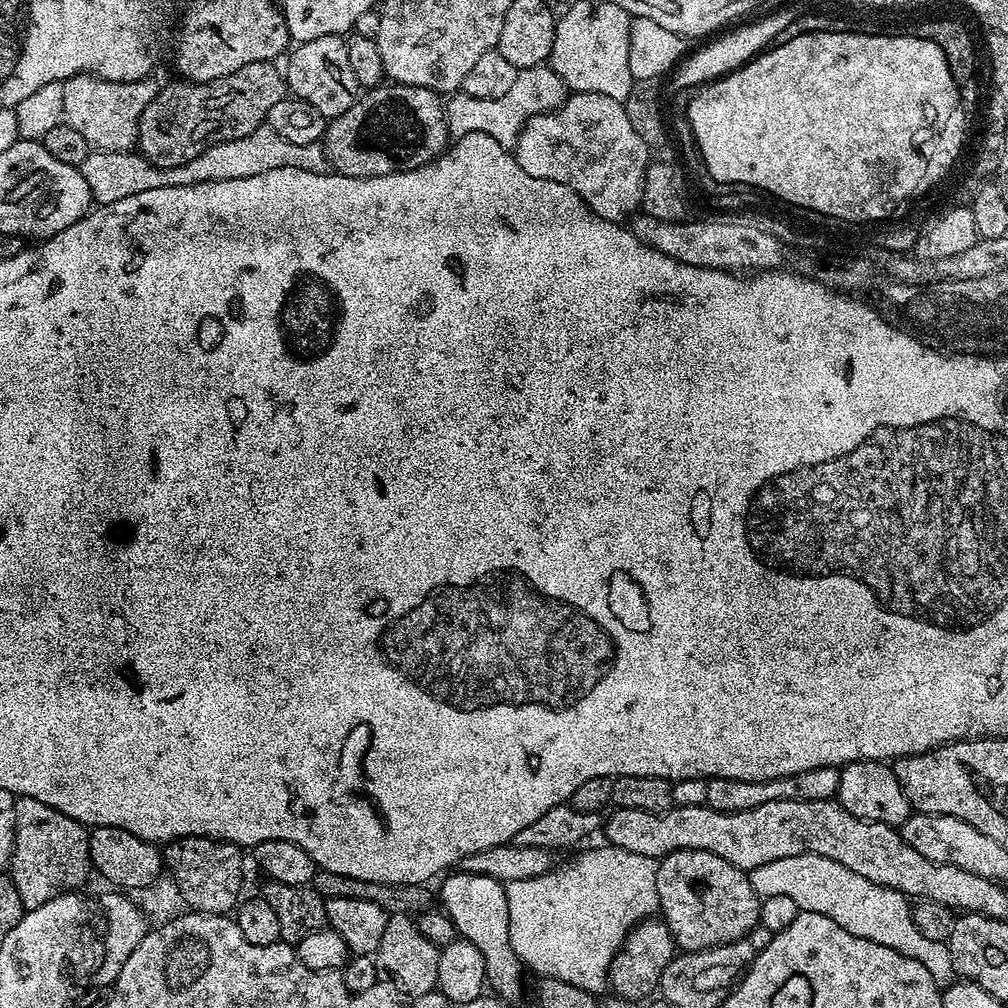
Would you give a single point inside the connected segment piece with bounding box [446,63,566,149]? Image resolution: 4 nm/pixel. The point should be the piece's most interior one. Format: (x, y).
(538, 89)

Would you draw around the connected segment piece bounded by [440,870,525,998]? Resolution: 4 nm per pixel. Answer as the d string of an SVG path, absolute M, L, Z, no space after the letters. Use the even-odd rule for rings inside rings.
M459 870L445 875L443 880L440 900L444 903L453 926L460 931L457 933L474 946L478 946L478 950L482 952L482 958L486 962L486 980L491 991L500 998L518 995L524 984L525 973L522 971L518 954L514 954L508 941L510 906L506 902L505 885L486 874L470 874Z

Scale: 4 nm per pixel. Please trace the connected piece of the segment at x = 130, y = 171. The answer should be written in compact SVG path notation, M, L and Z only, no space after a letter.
M261 126L244 138L209 144L208 149L200 156L173 168L159 168L136 150L126 152L92 150L89 151L86 162L82 162L79 167L81 174L86 178L86 186L90 186L93 201L97 205L118 202L130 194L142 194L142 190L202 182L222 182L230 178L250 178L254 174L266 174L266 170L279 168L297 168L322 174L329 171L330 165L328 156L324 153L323 143L286 142L286 138L282 138L282 134L278 134L273 128Z

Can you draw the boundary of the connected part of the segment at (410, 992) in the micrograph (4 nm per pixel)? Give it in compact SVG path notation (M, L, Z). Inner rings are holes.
M389 915L386 931L382 933L382 942L378 942L378 950L374 953L377 977L404 998L433 991L438 978L440 948L412 920L415 919L411 915Z

